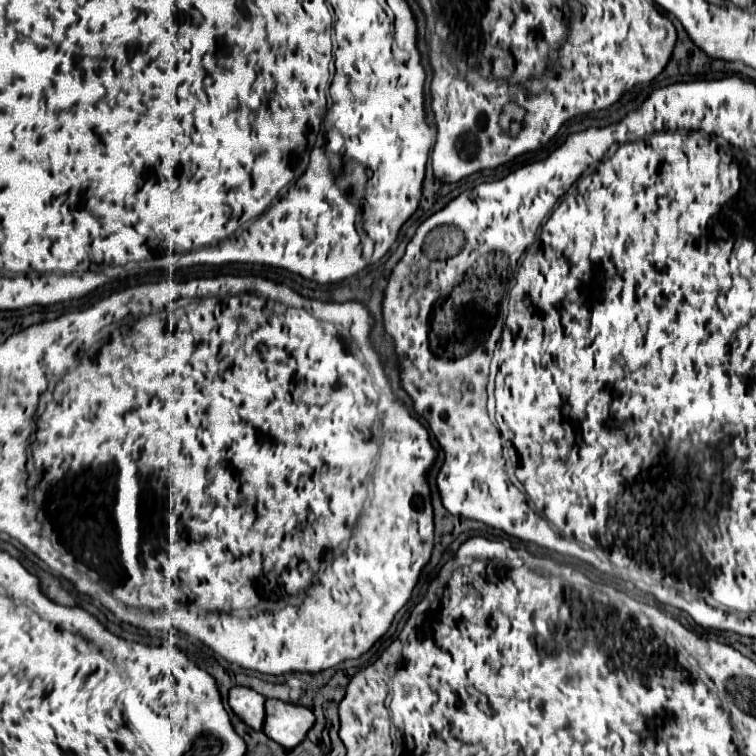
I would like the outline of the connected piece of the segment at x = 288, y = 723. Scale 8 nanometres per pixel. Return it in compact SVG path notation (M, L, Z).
M266 700L266 718L262 732L284 748L298 746L314 724L314 714L304 706L282 700Z

